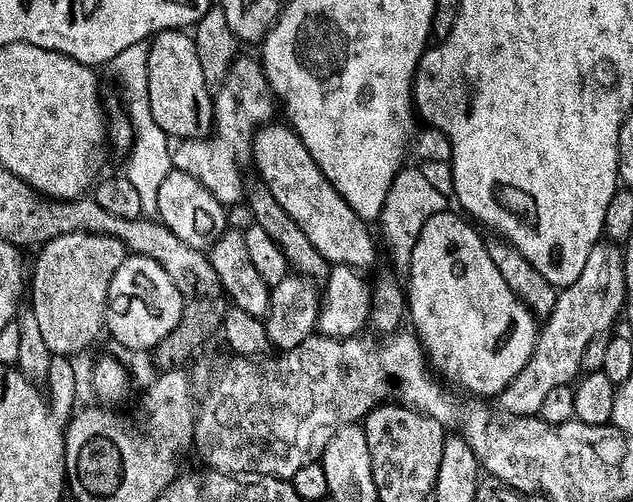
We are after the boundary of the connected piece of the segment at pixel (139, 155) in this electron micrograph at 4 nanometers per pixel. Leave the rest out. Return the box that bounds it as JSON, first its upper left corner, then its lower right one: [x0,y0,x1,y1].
[109,38,172,219]

